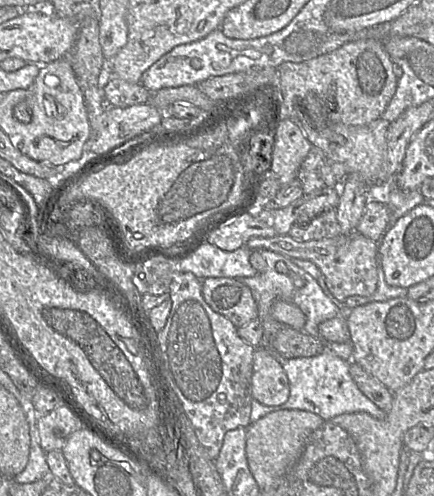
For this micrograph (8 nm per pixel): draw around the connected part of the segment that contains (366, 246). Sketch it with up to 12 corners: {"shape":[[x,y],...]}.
{"shape":[[252,237],[250,250],[308,260],[339,302],[377,289],[378,243]]}

